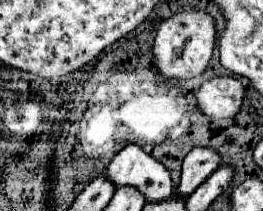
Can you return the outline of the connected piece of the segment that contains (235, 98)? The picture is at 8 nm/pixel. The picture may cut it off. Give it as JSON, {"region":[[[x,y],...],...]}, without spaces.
{"region":[[[221,75],[201,85],[197,105],[209,117],[233,117],[241,107],[243,95],[245,87],[237,77]]]}

